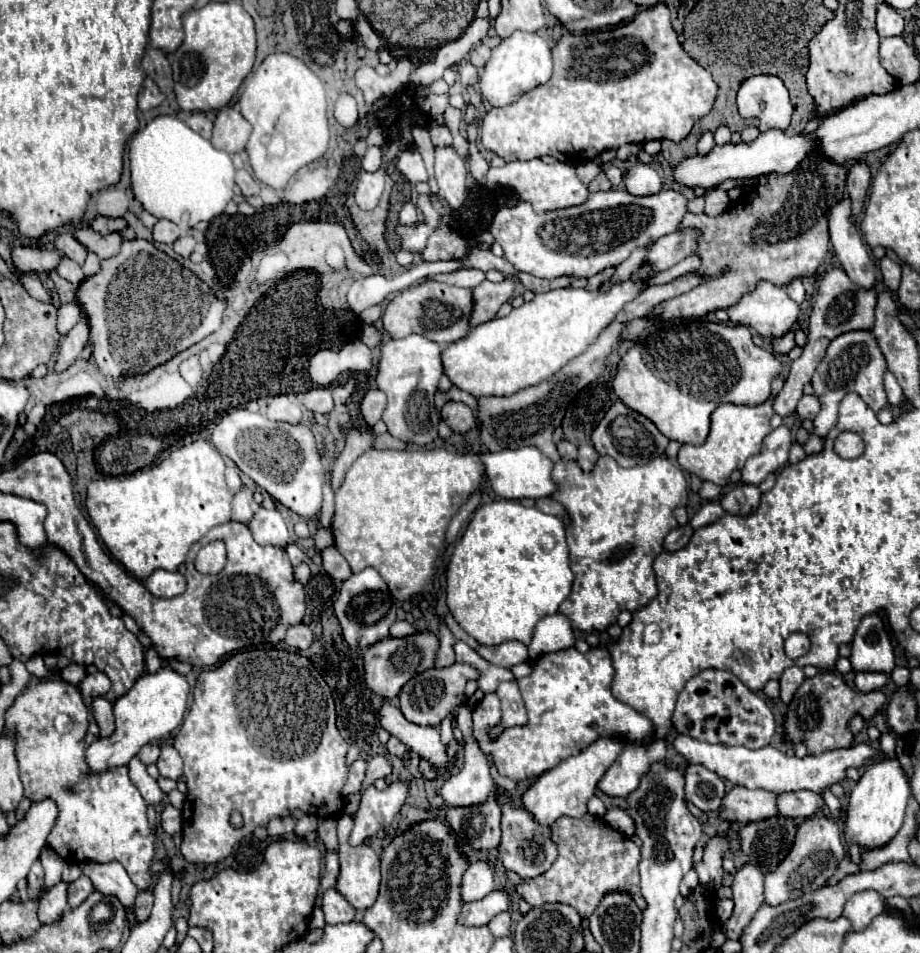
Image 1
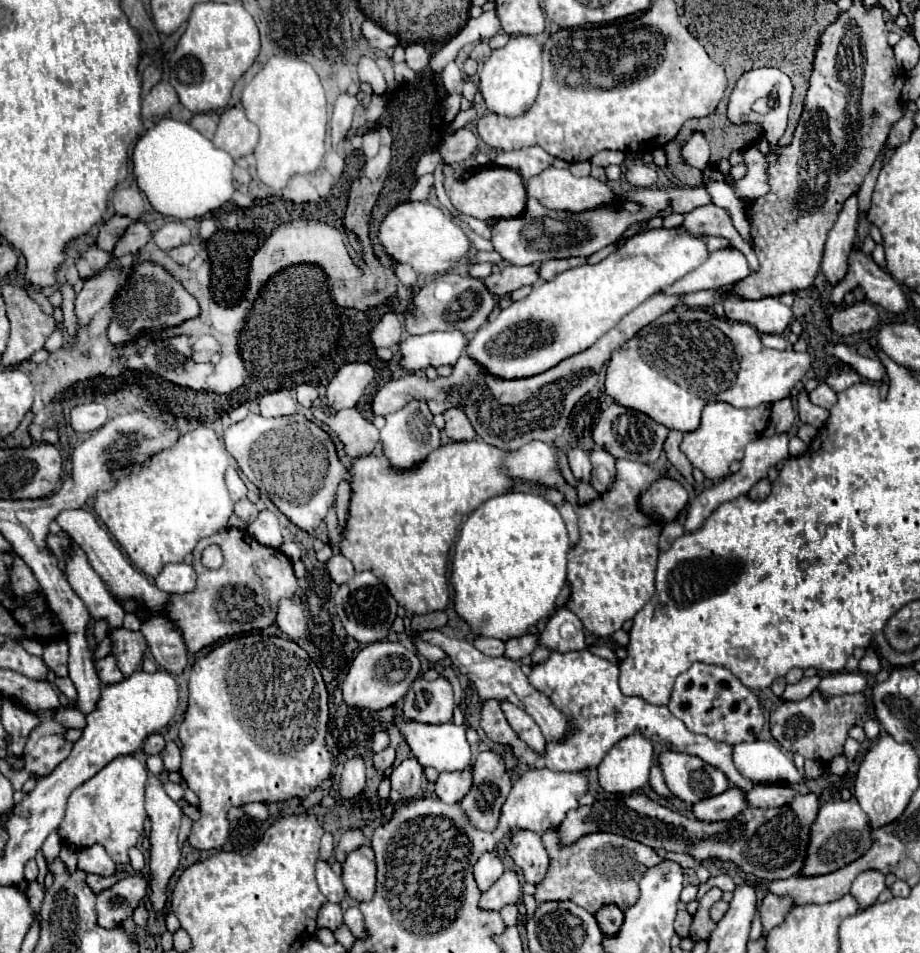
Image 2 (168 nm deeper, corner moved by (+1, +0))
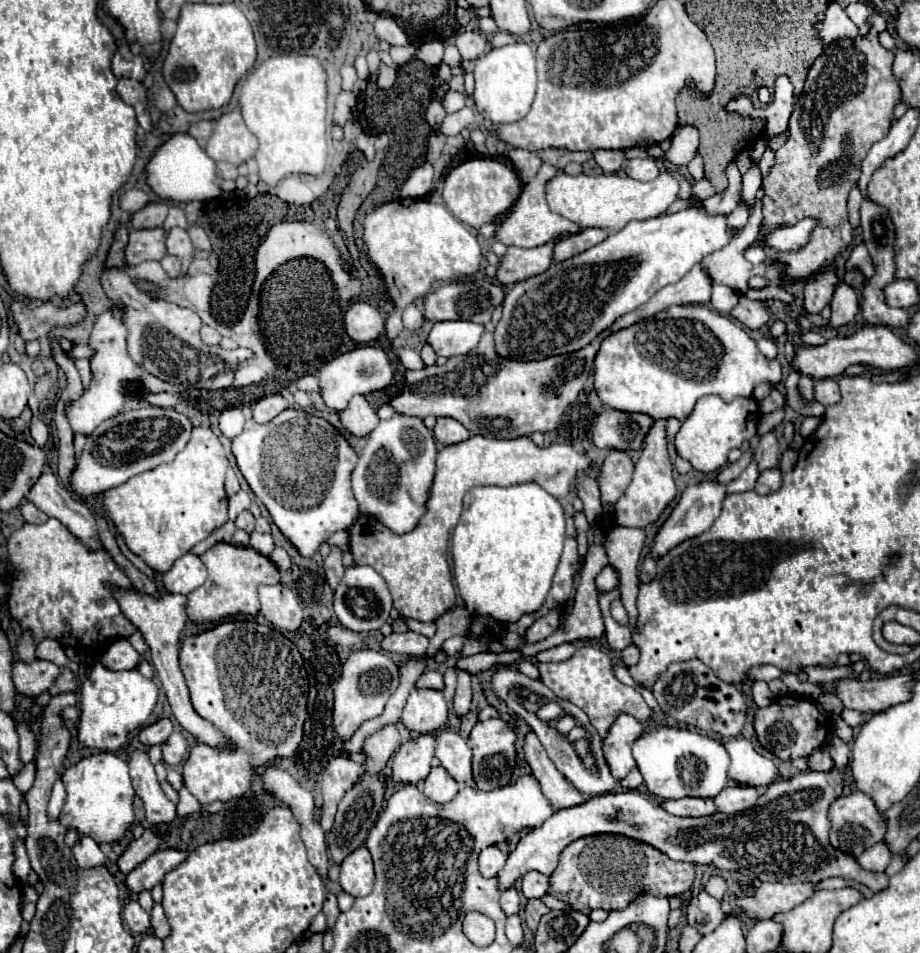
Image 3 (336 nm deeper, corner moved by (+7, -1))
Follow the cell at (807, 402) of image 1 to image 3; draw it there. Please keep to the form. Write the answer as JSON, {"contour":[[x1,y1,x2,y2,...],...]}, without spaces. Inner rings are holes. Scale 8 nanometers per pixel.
{"contour":[[834,378,816,380,816,382,814,382,814,398,816,398,820,404,824,404,824,406,836,404,838,398,840,398,838,382,836,382]]}

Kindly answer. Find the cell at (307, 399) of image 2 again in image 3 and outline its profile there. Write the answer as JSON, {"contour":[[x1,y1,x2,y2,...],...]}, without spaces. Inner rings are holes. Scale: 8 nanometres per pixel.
{"contour":[[305,375,298,379,296,382,296,388,298,390,304,390,304,392,319,392,319,381,316,375]]}

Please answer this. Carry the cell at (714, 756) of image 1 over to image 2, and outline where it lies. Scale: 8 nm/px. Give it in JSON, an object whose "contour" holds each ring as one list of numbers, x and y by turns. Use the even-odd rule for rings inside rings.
{"contour":[[588,649,568,651,568,653,552,651,548,661,532,667,532,673,530,673,528,679,538,691,548,695,560,711,570,715,572,737,568,741,564,741,564,743,548,743,546,753,538,755,528,745,524,745,524,741,518,739,518,735,514,733,501,710,499,701,495,699,484,702,480,725,482,725,482,729,486,731,486,735,490,739,494,739,496,743,502,743,506,747,512,747,514,755,520,761,528,763,530,767,548,767,552,771,596,769,600,765,600,761,604,759,604,755,608,753,608,749,612,749,614,743,618,743,620,739,624,739,626,735,630,735,630,733,634,733,638,729,650,741,666,743,666,747,672,749,672,751,696,755,704,763,722,769,726,773,726,777,736,787,740,787,744,791,754,787,752,781,744,779,736,771,736,767,732,763,732,747,728,743,712,741,712,739,708,739,704,735,692,733,680,719,676,719,668,711,666,705,652,705,652,703,644,701,642,697,624,695,620,691,620,687,618,687,618,667,614,663,610,663,608,659,602,659,602,657,594,655,594,653,590,653]]}

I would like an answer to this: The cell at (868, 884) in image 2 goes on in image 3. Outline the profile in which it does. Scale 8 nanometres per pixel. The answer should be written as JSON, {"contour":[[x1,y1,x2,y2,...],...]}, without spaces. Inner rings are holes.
{"contour":[[878,842,878,844,870,846,870,850,866,850,858,858,858,864,868,872,884,872,888,862,890,862,890,850,884,842]]}

